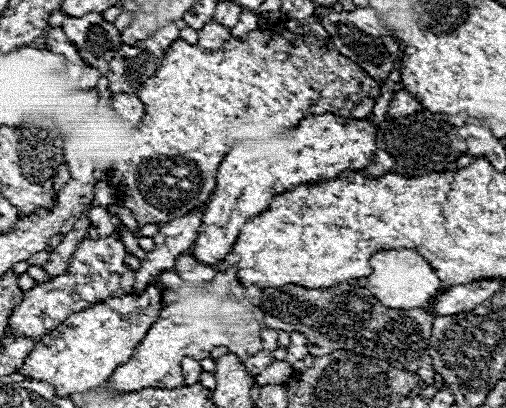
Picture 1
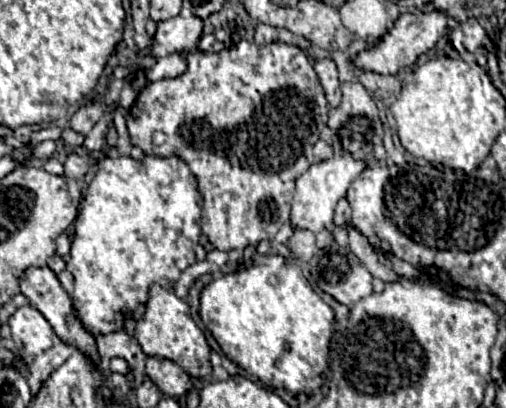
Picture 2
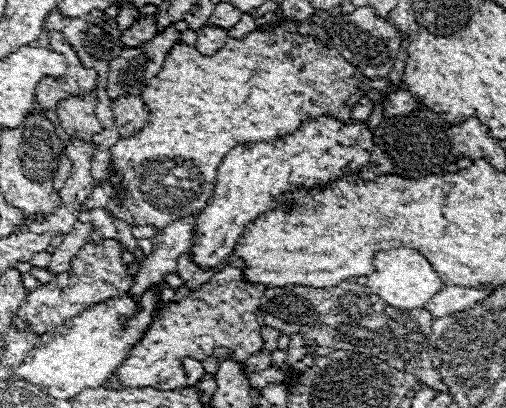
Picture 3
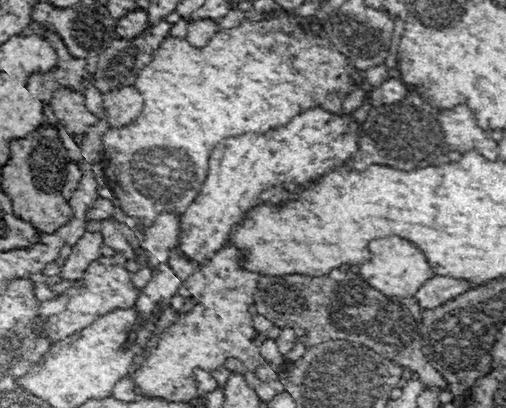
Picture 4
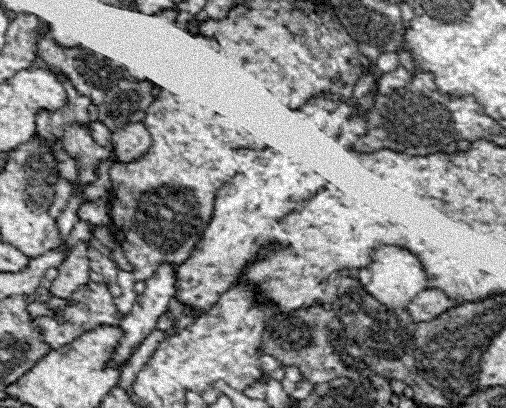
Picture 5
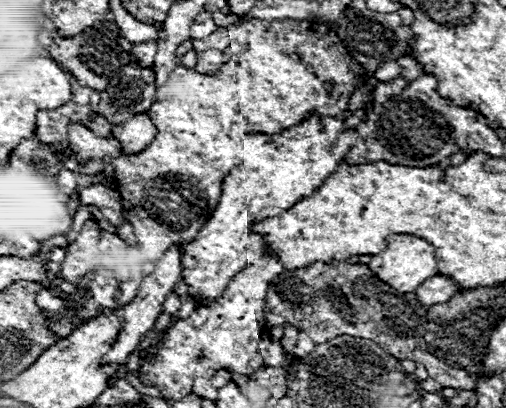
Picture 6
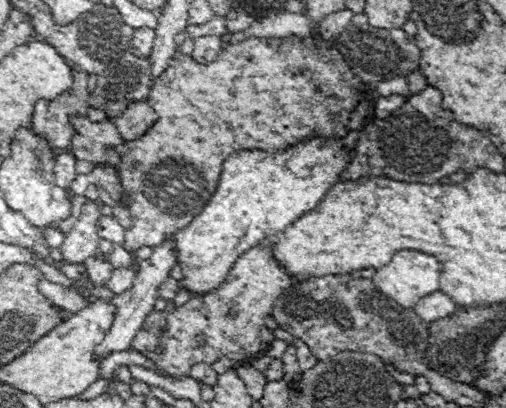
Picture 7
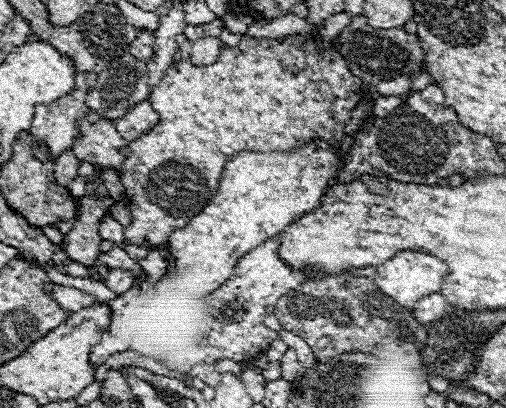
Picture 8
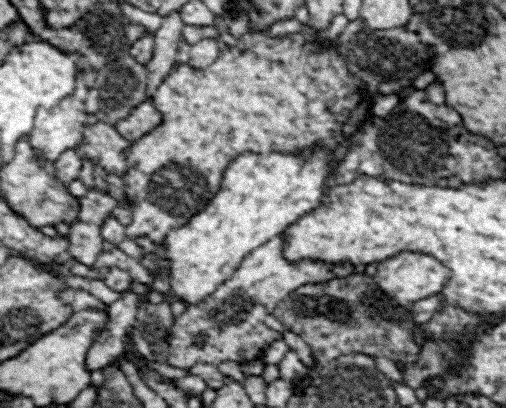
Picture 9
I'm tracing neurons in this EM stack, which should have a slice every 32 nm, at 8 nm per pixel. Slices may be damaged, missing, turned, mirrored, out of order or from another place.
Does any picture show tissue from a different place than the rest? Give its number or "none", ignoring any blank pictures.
2

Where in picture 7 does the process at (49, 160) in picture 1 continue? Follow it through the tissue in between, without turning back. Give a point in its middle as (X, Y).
(27, 177)

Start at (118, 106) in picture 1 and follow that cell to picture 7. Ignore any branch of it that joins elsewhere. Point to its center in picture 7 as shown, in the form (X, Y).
(137, 119)

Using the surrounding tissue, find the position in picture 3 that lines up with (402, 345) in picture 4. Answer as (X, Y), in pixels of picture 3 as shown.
(411, 355)

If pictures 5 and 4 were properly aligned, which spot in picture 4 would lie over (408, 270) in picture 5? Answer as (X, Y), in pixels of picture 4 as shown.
(411, 261)

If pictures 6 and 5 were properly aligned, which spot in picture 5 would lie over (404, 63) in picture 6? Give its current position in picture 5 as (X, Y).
(405, 56)

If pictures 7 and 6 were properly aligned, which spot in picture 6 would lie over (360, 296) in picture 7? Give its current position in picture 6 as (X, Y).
(358, 281)

